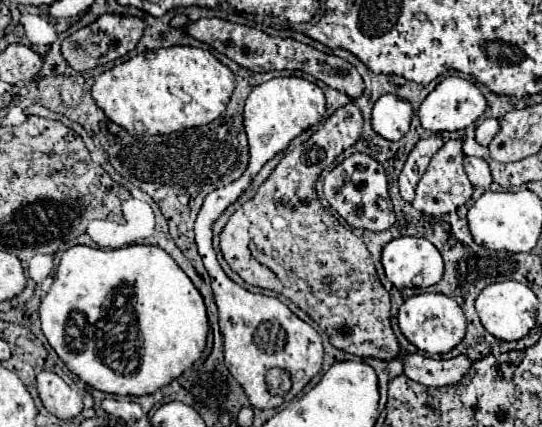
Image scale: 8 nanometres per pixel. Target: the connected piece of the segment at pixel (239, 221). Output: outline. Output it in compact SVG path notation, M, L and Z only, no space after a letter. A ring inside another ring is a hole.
M350 102L338 108L304 144L286 152L286 156L278 162L274 172L260 184L254 198L234 210L230 220L220 232L220 252L228 266L248 284L274 290L276 294L292 300L300 310L304 310L324 334L328 334L330 344L338 350L344 350L358 358L378 358L378 360L394 360L400 356L398 338L390 326L390 294L380 284L372 254L364 246L364 242L348 228L340 226L340 222L324 212L316 196L316 180L320 172L334 162L334 158L344 152L344 148L352 146L362 134L362 112ZM298 244L300 250L292 250Z

